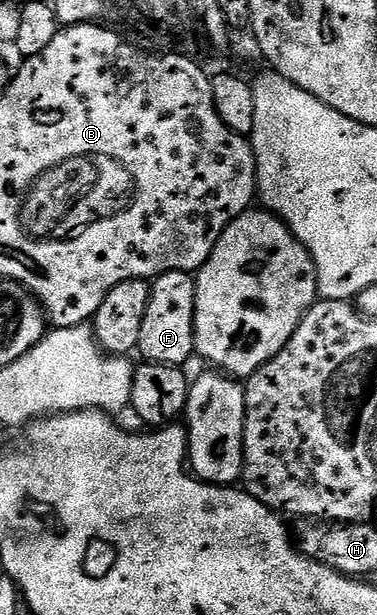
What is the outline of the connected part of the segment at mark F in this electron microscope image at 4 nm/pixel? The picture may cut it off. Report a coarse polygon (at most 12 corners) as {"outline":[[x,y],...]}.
{"outline":[[195,276],[153,280],[137,354],[182,367],[195,358]]}

